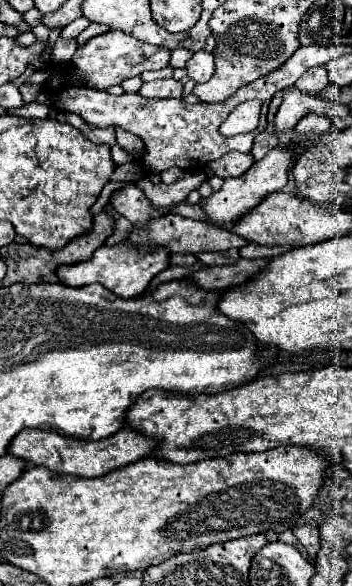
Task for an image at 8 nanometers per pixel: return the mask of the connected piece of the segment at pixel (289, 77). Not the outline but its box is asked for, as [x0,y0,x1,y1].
[55,49,307,173]

